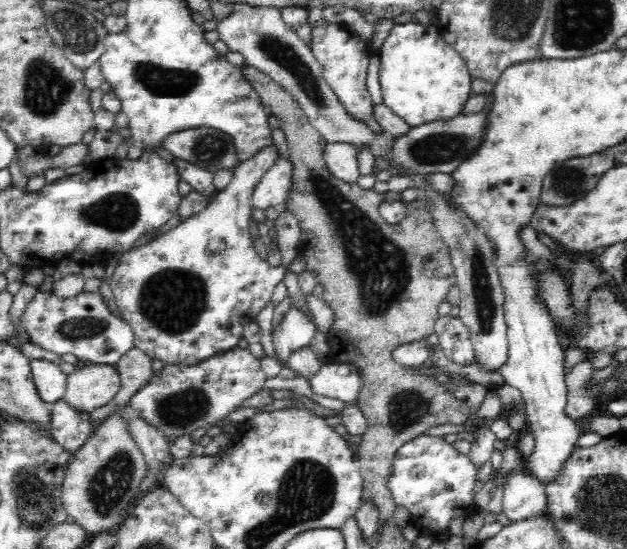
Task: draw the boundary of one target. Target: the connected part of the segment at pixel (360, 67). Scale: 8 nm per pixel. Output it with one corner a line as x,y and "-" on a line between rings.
321,19
312,28
312,38
313,44
311,44
310,50
321,65
325,82
341,101
345,112
349,113
349,117
353,120
365,123
375,135
381,133
381,125
371,115
374,103
367,93
365,85
369,58
375,53
372,46
368,46
363,40
360,40
347,26
329,23
325,19

